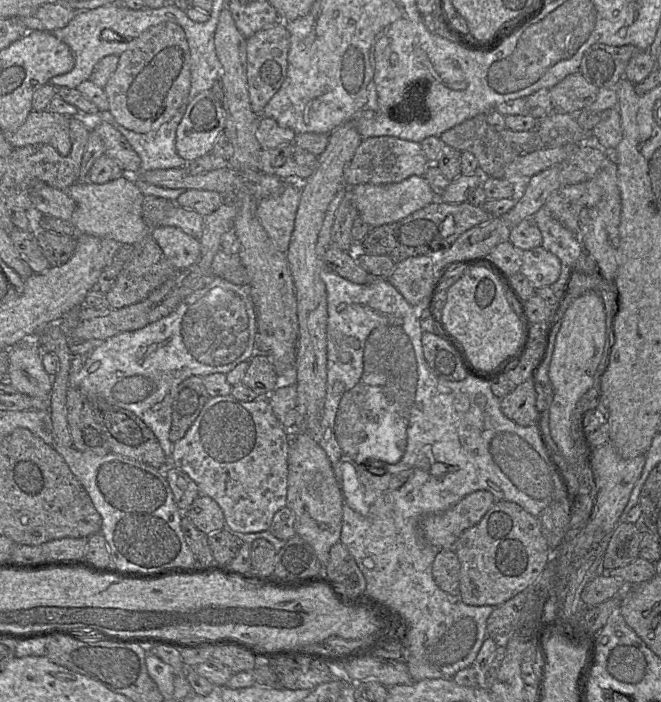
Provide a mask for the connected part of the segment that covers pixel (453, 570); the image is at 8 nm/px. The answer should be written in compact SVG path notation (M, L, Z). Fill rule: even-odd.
M453 548L439 549L432 563L437 586L450 595L459 595L460 562Z

